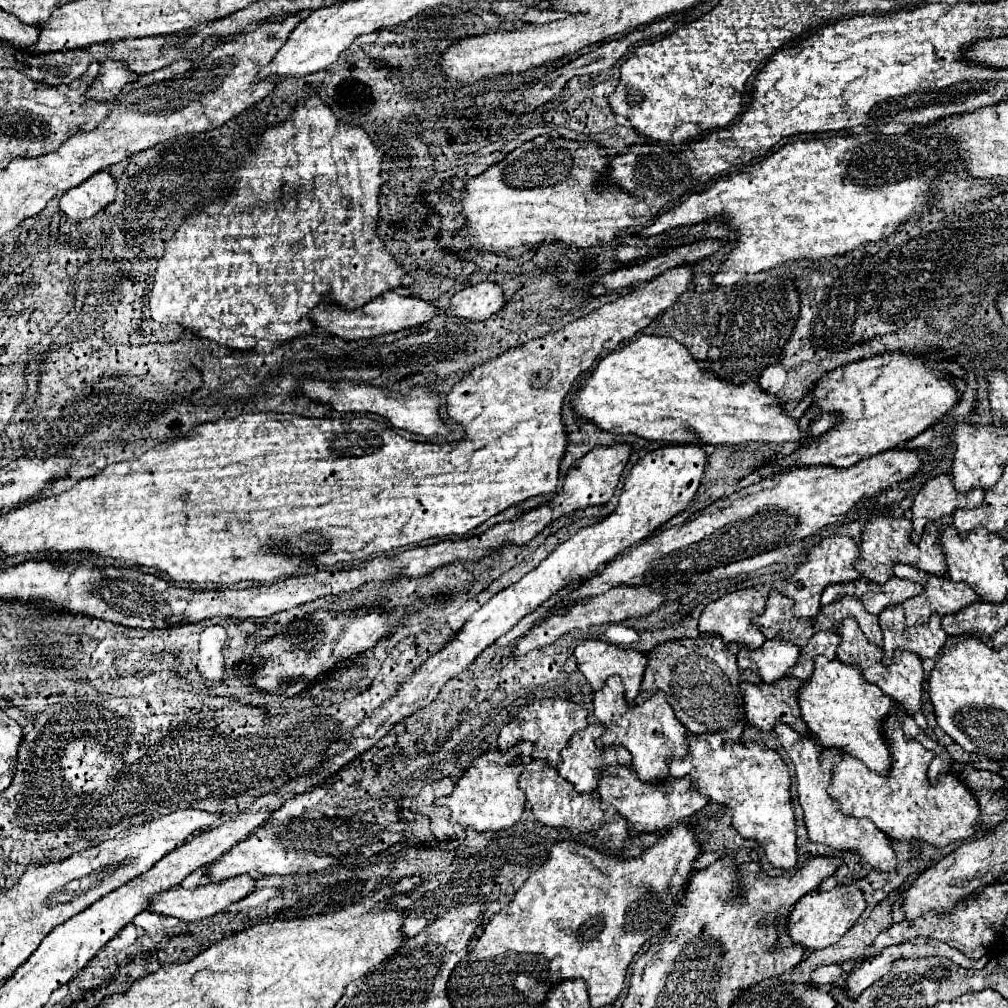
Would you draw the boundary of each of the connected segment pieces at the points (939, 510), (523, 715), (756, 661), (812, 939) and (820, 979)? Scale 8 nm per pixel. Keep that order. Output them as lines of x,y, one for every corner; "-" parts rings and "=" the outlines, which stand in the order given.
937,475
929,479
913,499
913,537
919,537
923,533
927,521
935,521
963,507
979,507
981,503
983,491
971,491
969,495
961,495
953,487
949,475
=
543,697
543,699
537,699
533,703
527,703
517,719
513,721
513,725
519,729
519,737
523,737
523,741
531,741
533,743
534,751
530,756
523,758
523,763
528,764
535,759
545,759
551,767
557,767
561,763
559,759
559,751
567,745
567,741
571,739
571,735
575,735
577,731
585,729
587,727
587,715
589,711
573,701
567,701
563,697
=
777,635
775,639
767,639
759,649
741,647
737,653
737,665
739,669
757,671
765,683
775,683
787,675
787,669
797,663
797,657
799,647
=
837,885
829,891
815,889
815,891
807,893
795,905
793,913
789,915
789,925
787,925
789,937
795,943
807,947
809,951
829,947
833,943
837,943
857,923
857,919
865,911
865,907
867,907
867,901
863,897
863,891
857,889
855,885
=
825,965
813,971
811,981
817,985
831,985
831,987
841,987
843,981
843,969
839,965

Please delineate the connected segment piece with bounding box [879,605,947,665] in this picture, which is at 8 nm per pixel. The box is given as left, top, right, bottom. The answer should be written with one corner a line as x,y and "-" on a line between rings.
893,605
885,607
885,611
879,613
879,625
883,631
883,663
889,665
893,659
895,649
905,649
917,653
921,659
937,657
941,647
947,641
947,633
941,627
941,617
931,615
927,623
921,623
917,627
907,627
903,619
903,607

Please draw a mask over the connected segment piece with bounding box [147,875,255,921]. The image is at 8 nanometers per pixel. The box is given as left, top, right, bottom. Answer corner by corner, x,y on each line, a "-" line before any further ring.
239,875
239,877
233,877
233,879
223,879
221,883
209,883
209,885
199,885
195,889
183,889
183,887
173,887
169,891
163,891
163,893
157,893
149,899
149,905
147,905
147,911
153,911
157,915
167,915
167,917
177,917
177,919
185,919
185,921
199,921
199,919
205,919
205,917
211,917
219,911
223,911
225,907
229,907
231,903
243,899
251,889
253,889
255,881
249,877
249,875

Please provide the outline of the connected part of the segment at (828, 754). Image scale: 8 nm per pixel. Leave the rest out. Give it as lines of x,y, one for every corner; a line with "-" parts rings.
825,749
825,755
821,757
821,767
823,769
833,769
841,761
841,751
839,749

